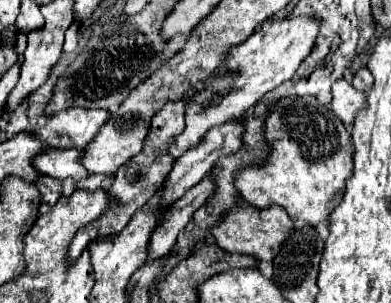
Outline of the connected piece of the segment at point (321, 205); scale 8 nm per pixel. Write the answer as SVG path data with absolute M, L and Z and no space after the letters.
M285 97L273 109L265 123L265 137L273 147L271 157L261 167L249 167L237 171L235 187L241 197L257 207L265 209L271 205L283 207L291 219L303 219L309 227L315 227L321 221L327 221L331 211L339 205L345 189L345 181L353 169L353 143L351 135L339 121L339 117L325 105L321 105L315 97Z

